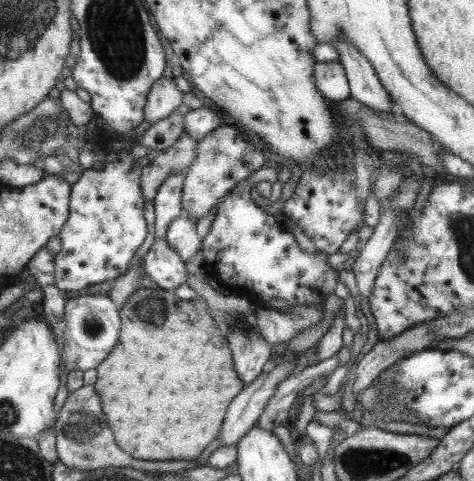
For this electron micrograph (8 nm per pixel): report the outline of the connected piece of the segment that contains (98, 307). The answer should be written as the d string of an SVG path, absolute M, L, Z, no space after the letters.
M85 294L75 298L64 300L64 322L63 347L60 348L61 363L66 372L71 369L87 371L95 369L107 353L113 349L117 343L119 335L118 309L107 295Z

